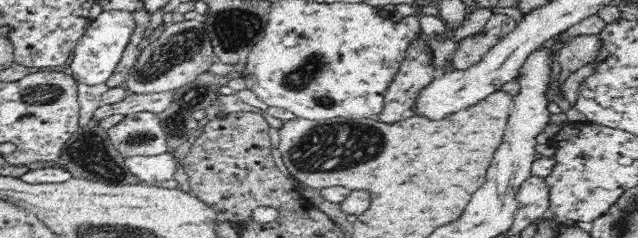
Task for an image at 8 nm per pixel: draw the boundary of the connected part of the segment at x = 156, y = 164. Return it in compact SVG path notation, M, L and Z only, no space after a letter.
M170 153L154 156L134 155L124 161L132 176L141 183L150 183L150 185L173 179L177 169L175 157Z

